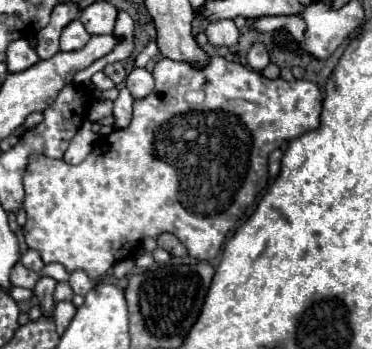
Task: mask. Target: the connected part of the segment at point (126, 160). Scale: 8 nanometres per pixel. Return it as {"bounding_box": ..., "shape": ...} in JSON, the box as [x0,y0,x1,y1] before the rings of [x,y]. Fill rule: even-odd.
{"bounding_box":[23,56,321,280],"shape":[[[213,56],[207,62],[207,66],[203,66],[203,68],[197,68],[191,62],[177,62],[177,60],[163,58],[163,60],[157,62],[157,66],[153,70],[153,78],[155,78],[155,90],[149,96],[133,102],[131,124],[123,130],[113,130],[109,136],[99,140],[95,144],[95,148],[91,150],[91,154],[81,164],[71,166],[65,160],[45,158],[43,154],[33,154],[33,158],[29,158],[29,166],[27,166],[25,176],[23,176],[23,186],[25,186],[25,204],[23,206],[25,206],[25,212],[27,212],[27,224],[23,226],[23,236],[25,236],[27,246],[37,250],[45,264],[59,262],[67,268],[67,272],[83,270],[83,272],[87,272],[87,276],[91,280],[99,280],[117,262],[137,256],[137,250],[141,248],[143,238],[157,238],[163,232],[169,232],[169,234],[177,236],[195,260],[213,260],[219,254],[227,234],[237,224],[239,216],[247,210],[247,206],[267,186],[267,180],[269,180],[267,158],[269,158],[269,154],[273,150],[277,150],[283,142],[299,138],[301,134],[305,134],[309,130],[315,130],[319,126],[321,92],[309,80],[295,80],[295,82],[285,82],[281,78],[269,80],[261,72],[253,72],[253,70],[249,70],[249,68],[237,64],[237,62],[227,62],[221,56]]]}

